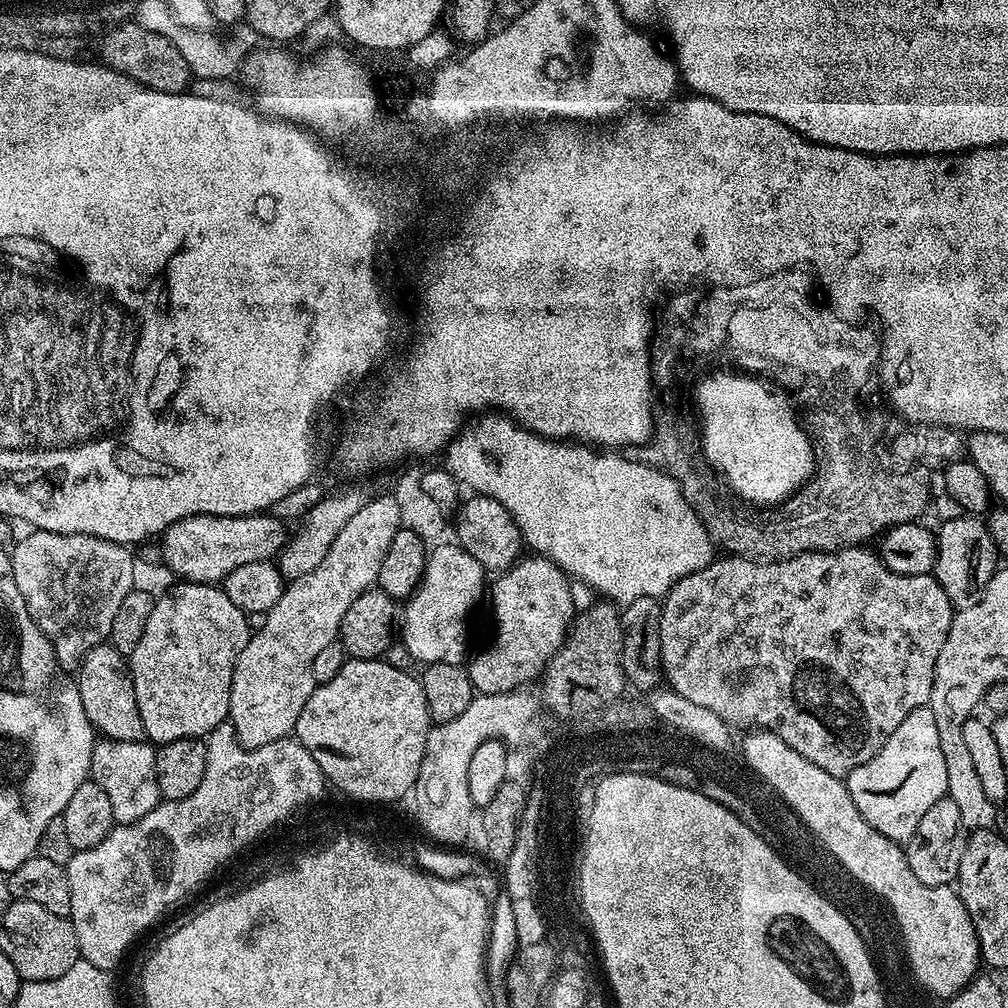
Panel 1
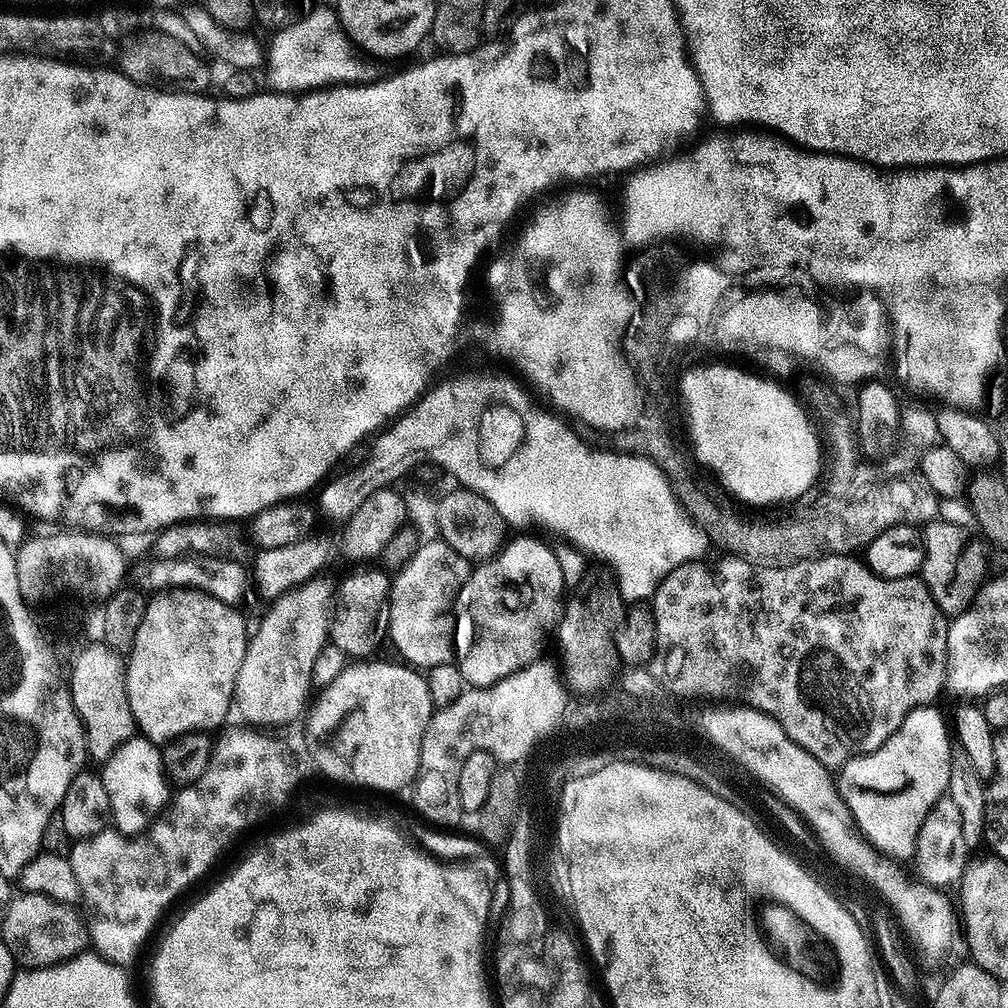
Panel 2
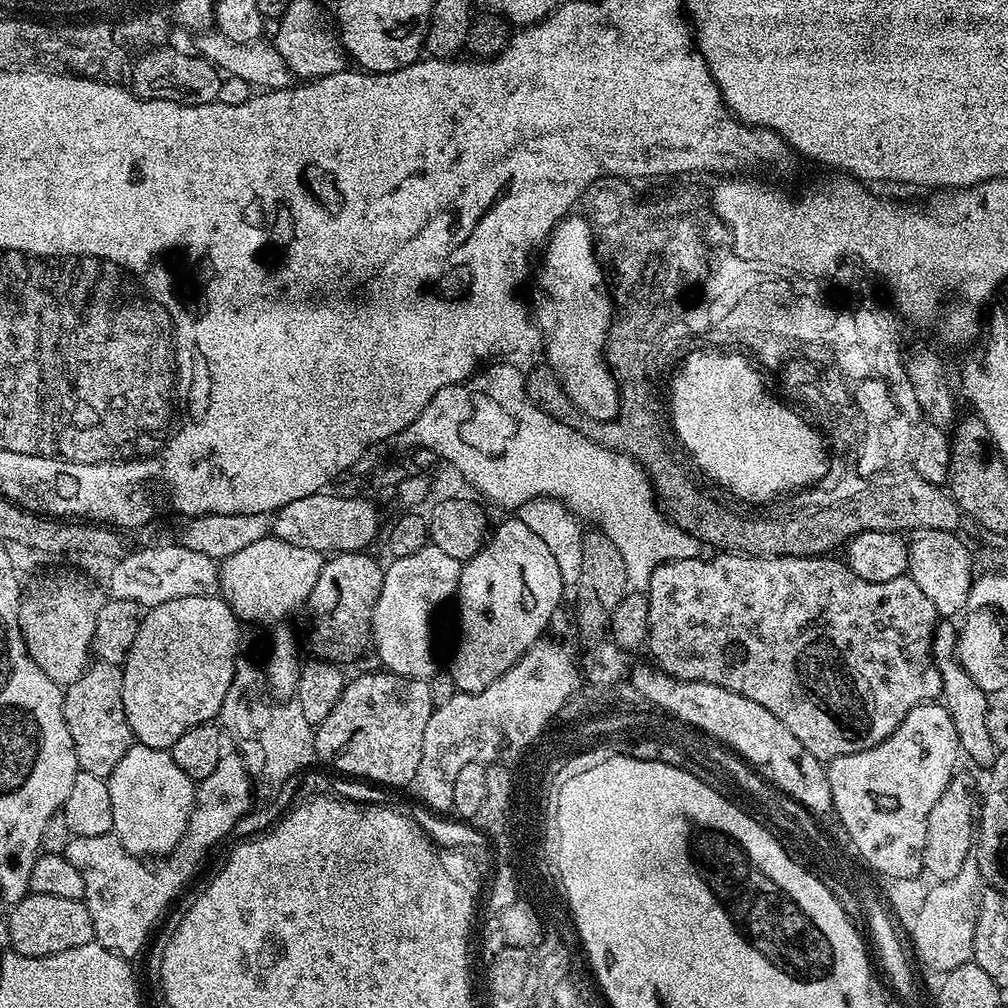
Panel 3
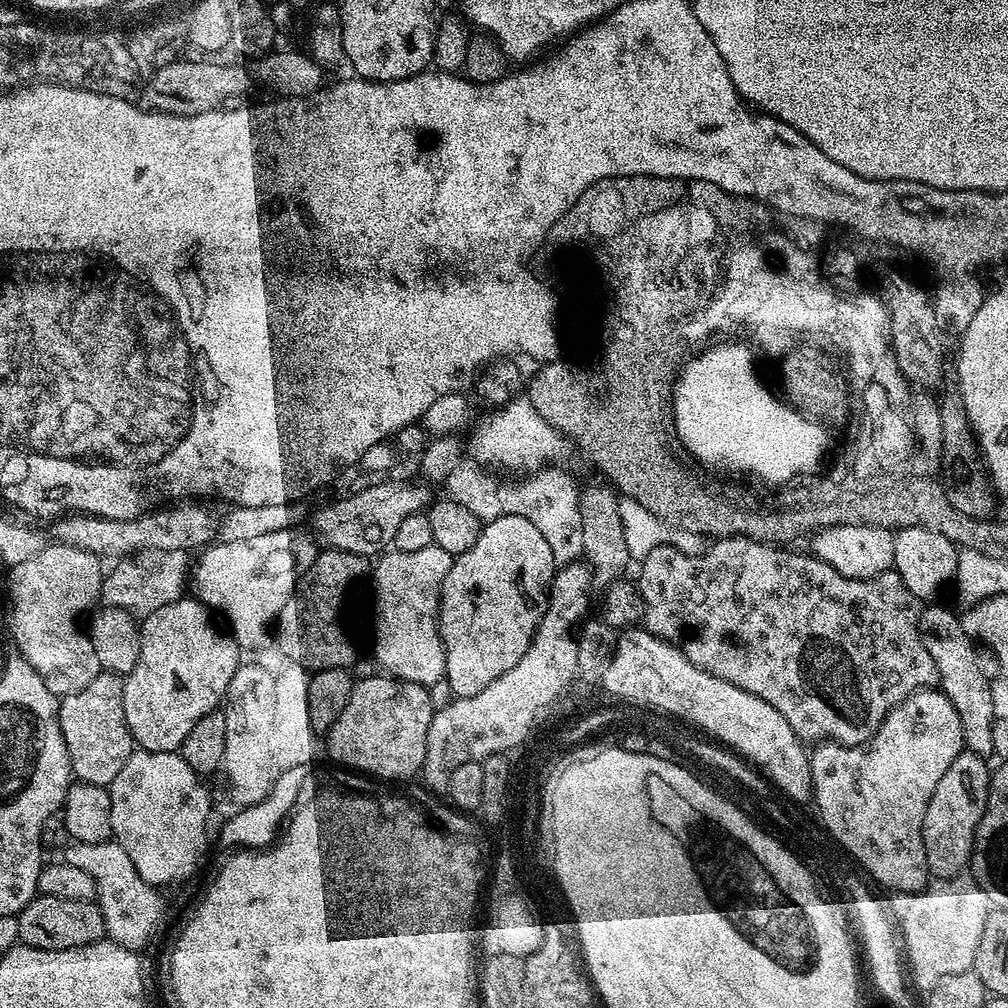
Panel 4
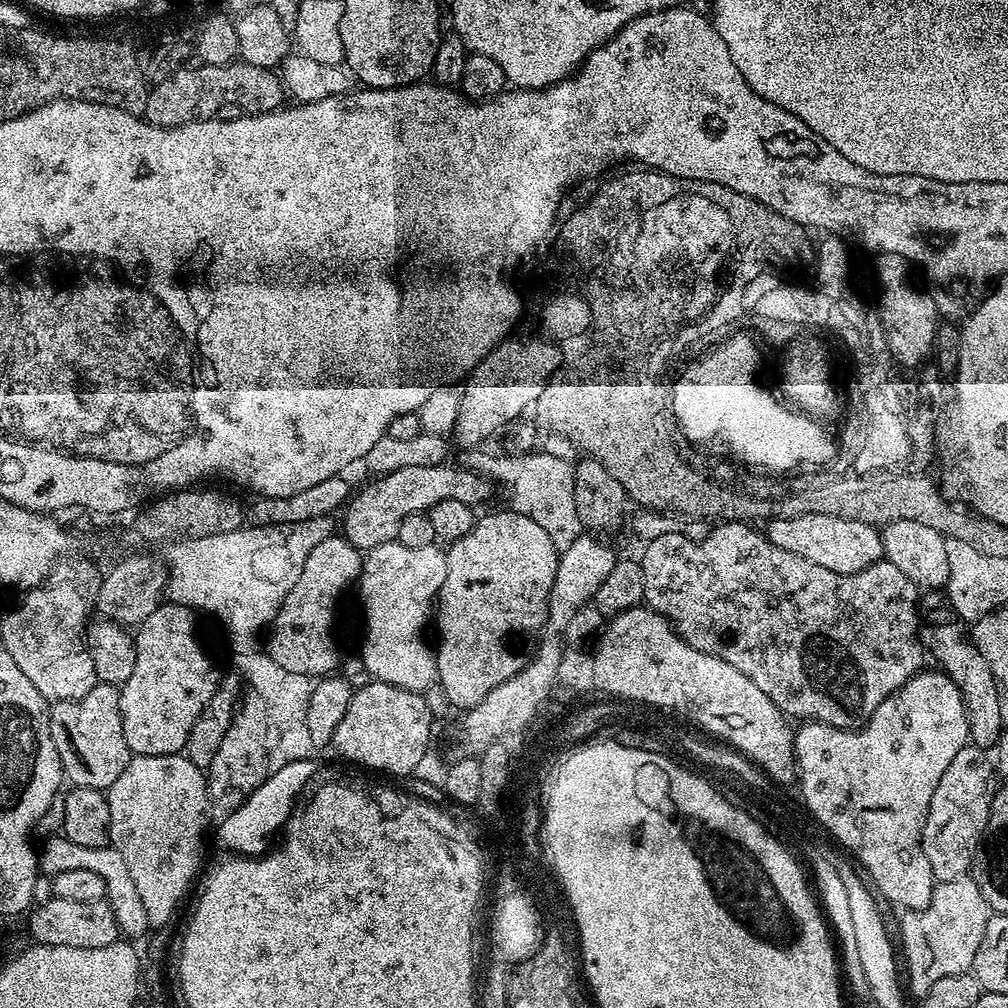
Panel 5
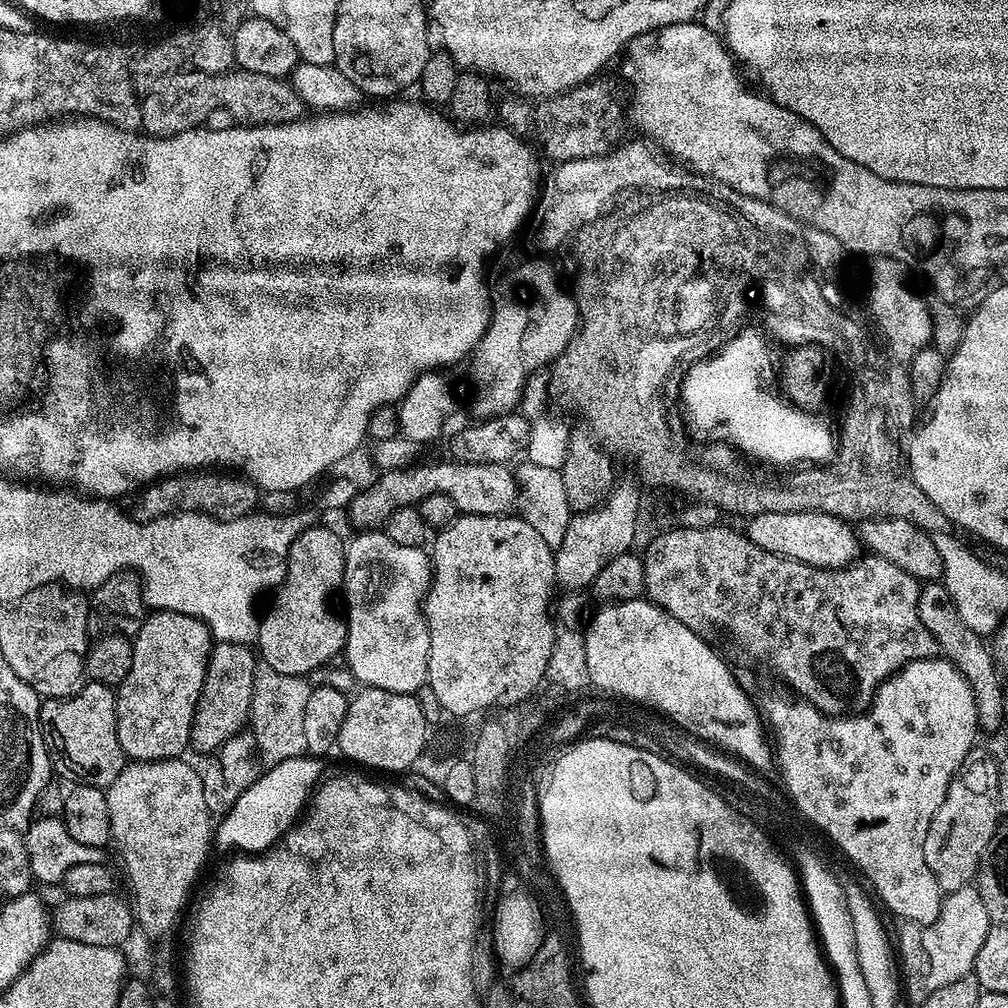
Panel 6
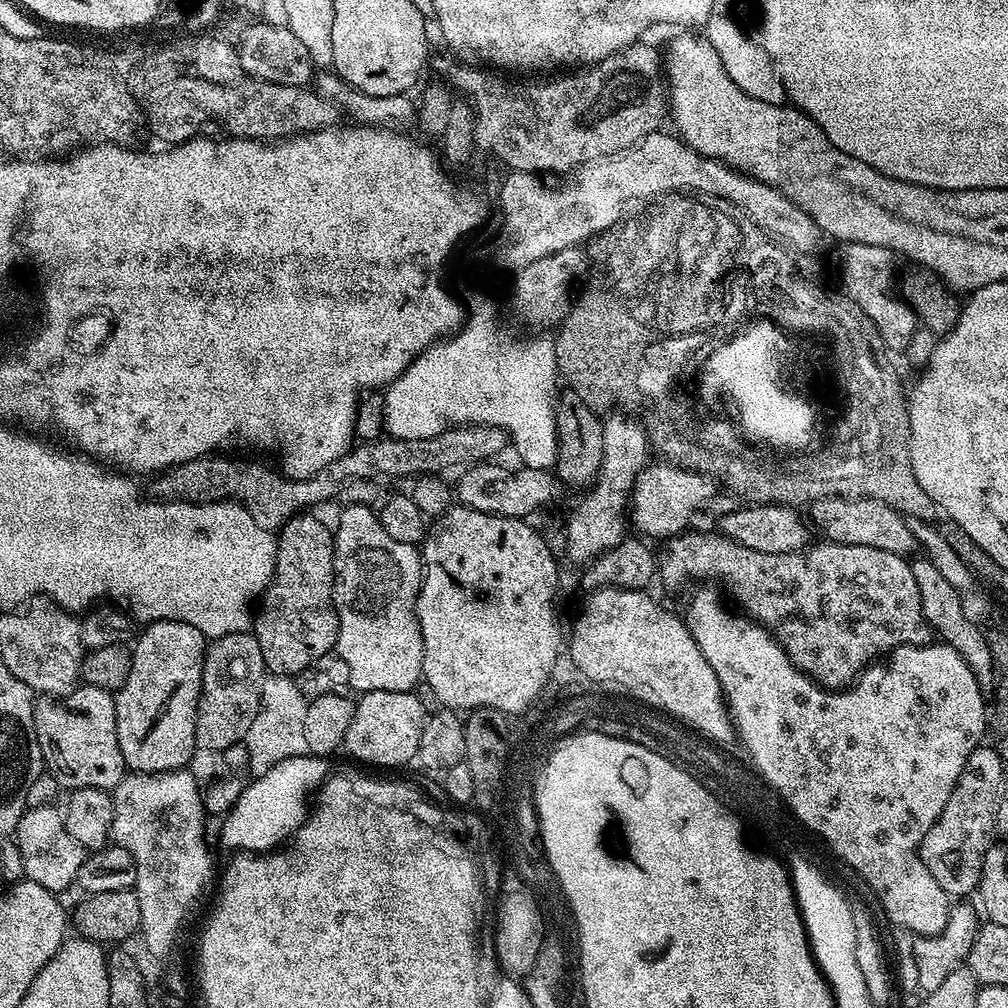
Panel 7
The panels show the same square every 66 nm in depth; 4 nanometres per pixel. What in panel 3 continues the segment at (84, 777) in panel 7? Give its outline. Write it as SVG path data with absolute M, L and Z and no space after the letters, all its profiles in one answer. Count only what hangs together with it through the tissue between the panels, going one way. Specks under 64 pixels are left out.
M105 660L92 662L76 682L67 685L64 693L64 717L70 736L74 738L74 748L82 772L107 777L122 762L122 754L132 747L134 737L130 722L126 718L126 706L122 706L121 665Z

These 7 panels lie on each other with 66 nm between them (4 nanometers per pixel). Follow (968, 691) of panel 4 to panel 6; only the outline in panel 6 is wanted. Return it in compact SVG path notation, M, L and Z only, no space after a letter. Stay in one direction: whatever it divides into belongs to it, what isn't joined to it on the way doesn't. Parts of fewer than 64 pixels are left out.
M940 582L921 583L918 594L918 618L922 618L922 626L926 626L930 634L934 634L936 647L942 653L943 659L950 661L970 686L974 694L979 727L983 731L984 728L988 732L998 731L1000 723L1004 720L1004 692L1000 689L1001 673L998 671L998 661L993 649L984 645L985 637L974 633L962 622L951 602L950 594Z

